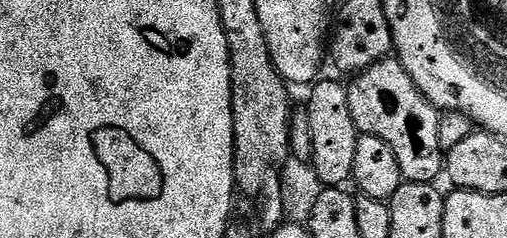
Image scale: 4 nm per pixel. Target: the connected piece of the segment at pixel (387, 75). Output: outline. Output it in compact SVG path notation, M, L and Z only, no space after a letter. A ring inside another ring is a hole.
M398 59L381 60L375 65L370 65L368 69L364 69L363 72L358 74L352 81L355 82L350 82L350 84L347 85L349 112L352 113L353 123L359 128L360 134L365 137L376 137L385 143L389 143L389 148L392 149L393 155L397 155L397 164L401 167L401 175L403 176L404 182L412 181L413 183L425 183L426 185L438 182L438 177L442 178L445 173L445 150L441 147L441 143L437 139L437 127L439 126L441 113L440 110L430 105L430 103L420 95L419 88L413 83L413 79L407 74L402 63L398 61Z

